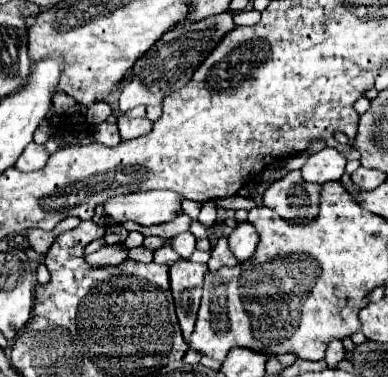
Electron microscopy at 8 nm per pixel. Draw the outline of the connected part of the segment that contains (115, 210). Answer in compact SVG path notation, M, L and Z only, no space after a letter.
M138 191L112 197L104 203L104 207L106 215L116 225L126 221L158 225L176 217L176 211L180 209L180 195L176 191Z

